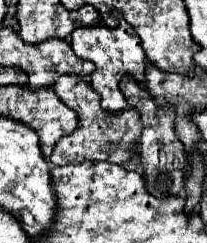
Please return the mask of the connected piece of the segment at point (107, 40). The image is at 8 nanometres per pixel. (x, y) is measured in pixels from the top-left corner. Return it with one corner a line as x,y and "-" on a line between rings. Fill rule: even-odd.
122,21
122,25
116,29
110,29
106,25
80,27
78,31
72,31
70,43
72,43
72,49
78,57
88,59
96,65
96,71
90,75
90,85
102,97
102,107
106,111
126,109
128,103
126,103
118,83
120,83
122,75
132,75
136,81
142,83
144,81
144,69
146,69
146,55
142,51
140,37
136,35
136,31
126,21

